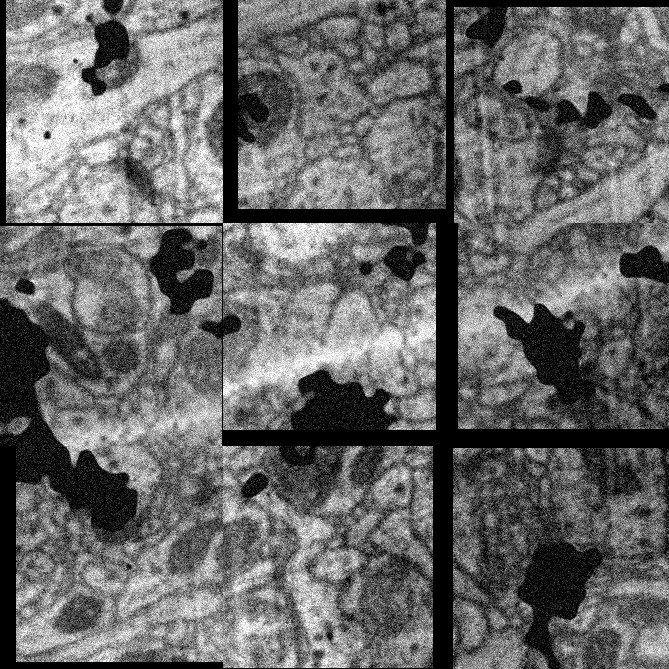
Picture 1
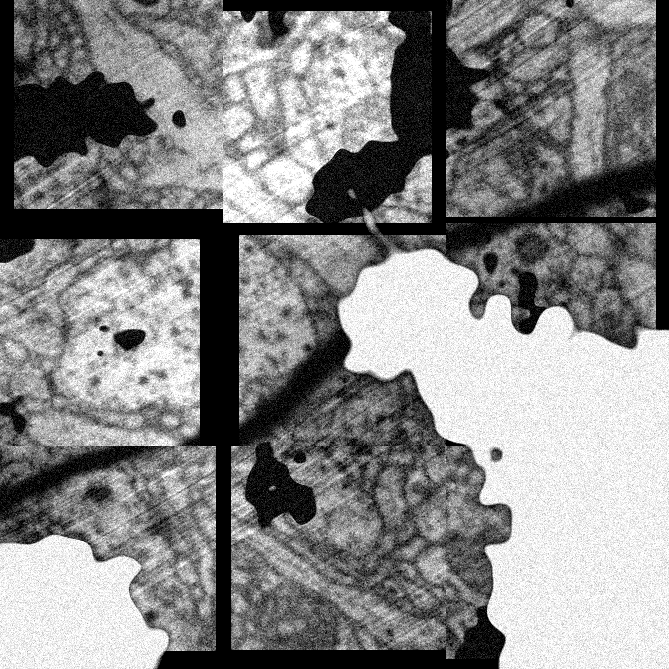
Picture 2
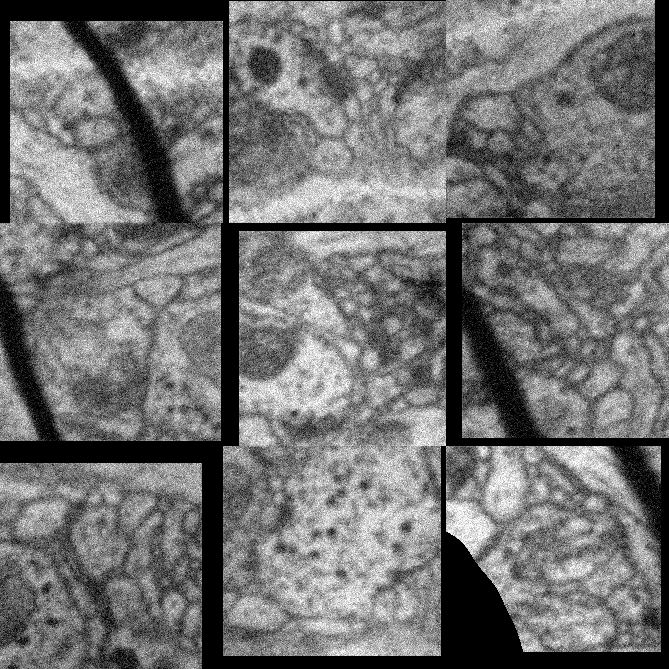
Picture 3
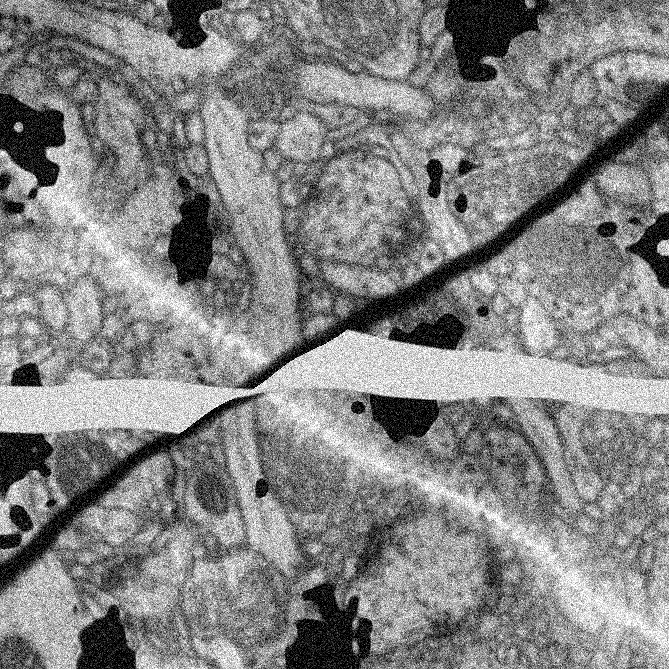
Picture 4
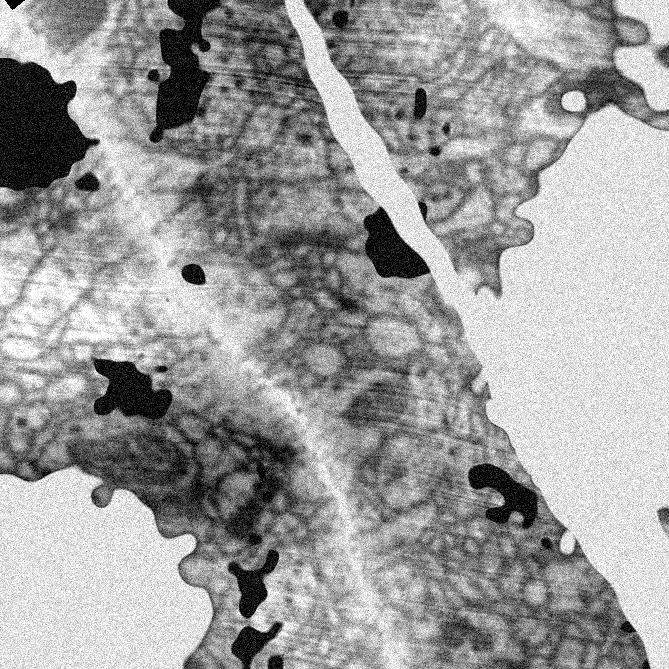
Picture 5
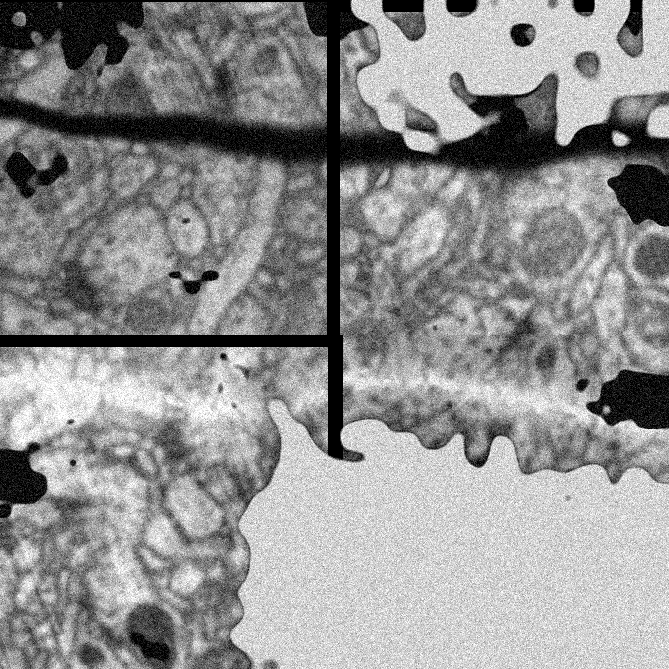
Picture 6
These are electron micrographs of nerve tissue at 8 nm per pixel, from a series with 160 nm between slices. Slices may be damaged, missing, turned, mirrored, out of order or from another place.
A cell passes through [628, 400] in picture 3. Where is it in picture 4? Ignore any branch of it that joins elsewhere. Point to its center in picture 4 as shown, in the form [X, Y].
[83, 299]

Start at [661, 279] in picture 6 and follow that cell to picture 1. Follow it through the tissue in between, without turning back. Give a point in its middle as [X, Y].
[108, 364]

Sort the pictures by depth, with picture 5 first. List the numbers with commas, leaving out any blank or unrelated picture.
5, 6, 1, 4, 3, 2

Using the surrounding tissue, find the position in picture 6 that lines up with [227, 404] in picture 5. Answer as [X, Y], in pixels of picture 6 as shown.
[452, 363]

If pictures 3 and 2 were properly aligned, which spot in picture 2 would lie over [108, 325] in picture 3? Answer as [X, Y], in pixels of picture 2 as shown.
[475, 198]

